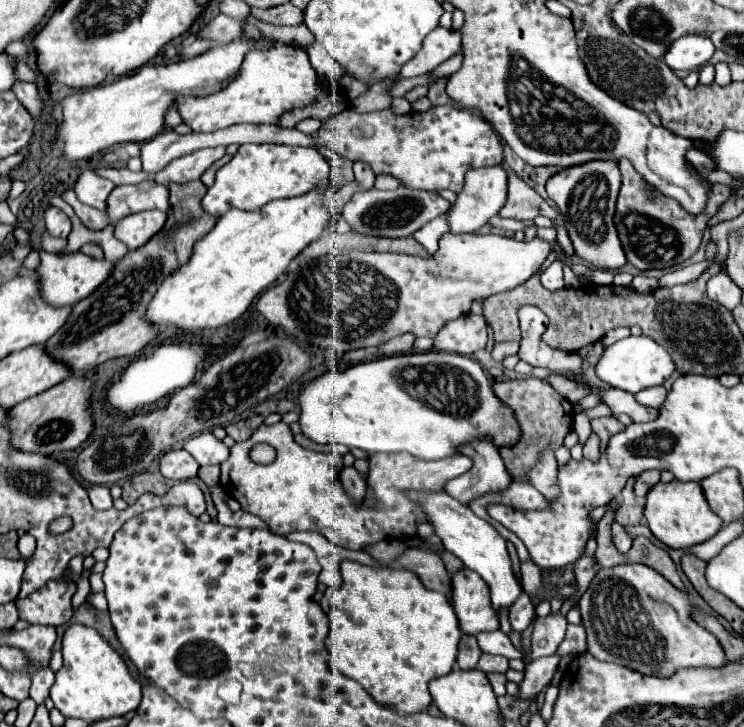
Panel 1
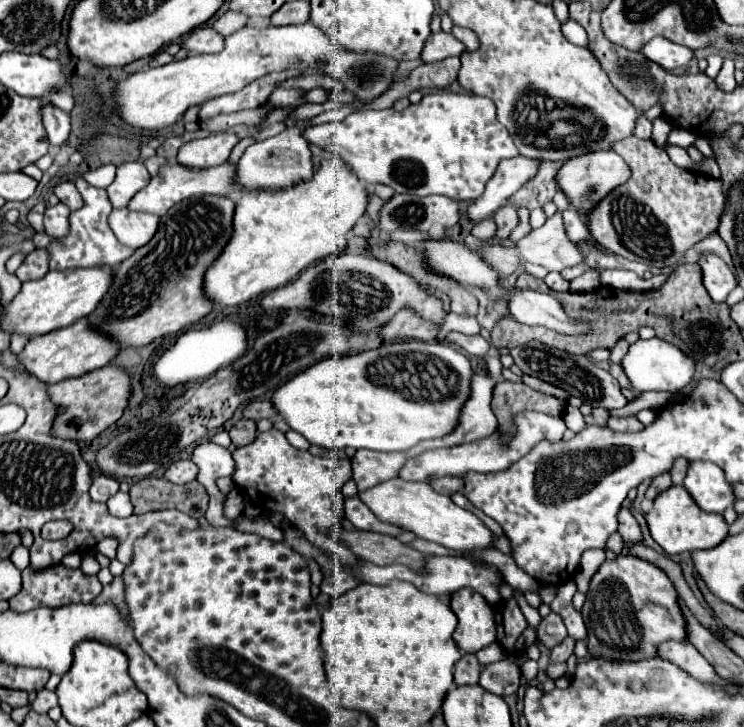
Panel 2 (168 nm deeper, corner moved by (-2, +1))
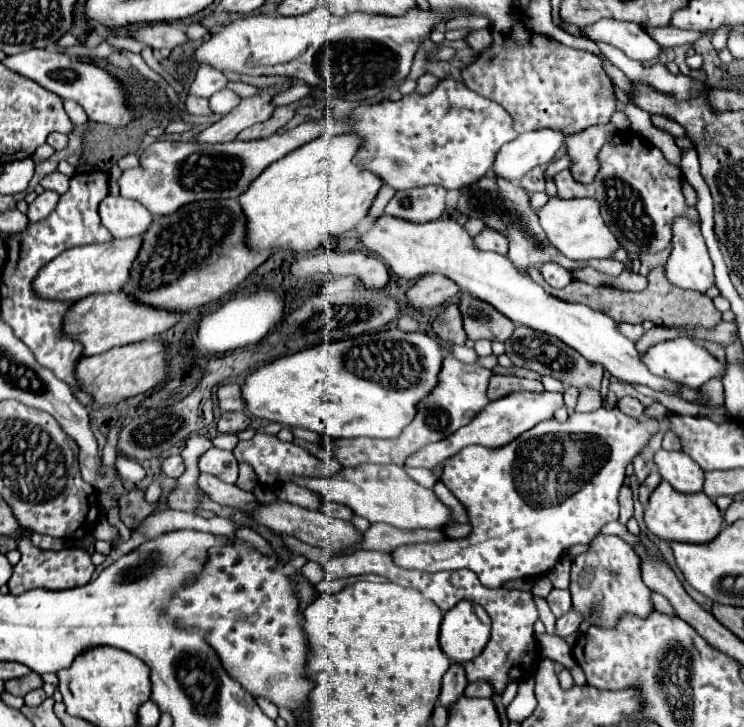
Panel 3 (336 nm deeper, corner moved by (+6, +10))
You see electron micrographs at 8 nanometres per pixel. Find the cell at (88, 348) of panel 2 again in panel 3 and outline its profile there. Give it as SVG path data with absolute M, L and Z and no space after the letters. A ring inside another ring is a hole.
M118 290L110 294L90 294L78 300L64 318L64 332L84 344L84 356L94 356L116 346L158 336L172 328L180 318L182 314L174 314L174 310L150 310L150 306L142 306L142 302L130 298L124 290Z

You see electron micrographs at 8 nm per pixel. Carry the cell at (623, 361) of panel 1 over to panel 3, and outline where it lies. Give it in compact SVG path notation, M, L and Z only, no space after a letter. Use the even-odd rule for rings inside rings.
M676 338L676 340L660 342L652 346L648 352L644 352L644 362L652 374L658 374L658 376L664 376L664 378L670 378L680 384L694 386L694 388L700 388L710 378L722 378L728 366L728 362L716 360L706 348L696 344L692 338Z

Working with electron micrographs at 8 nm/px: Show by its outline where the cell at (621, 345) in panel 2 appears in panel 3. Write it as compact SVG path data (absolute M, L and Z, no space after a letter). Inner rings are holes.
M620 324L620 330L632 342L638 342L642 338L642 334L644 334L644 328L640 324Z

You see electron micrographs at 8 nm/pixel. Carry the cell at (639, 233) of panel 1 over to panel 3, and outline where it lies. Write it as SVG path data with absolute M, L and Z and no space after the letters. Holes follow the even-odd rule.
M626 130L616 134L598 152L600 170L590 184L580 184L568 170L556 174L558 198L596 198L602 204L602 216L618 242L628 252L662 252L672 240L672 220L680 214L698 218L694 208L686 206L680 190L680 170L666 162L662 152L644 142L638 134Z

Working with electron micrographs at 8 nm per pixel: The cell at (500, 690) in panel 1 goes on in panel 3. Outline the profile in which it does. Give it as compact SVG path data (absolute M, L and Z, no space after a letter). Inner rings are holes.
M474 682L466 686L464 692L468 698L490 698L492 696L492 688L486 682Z

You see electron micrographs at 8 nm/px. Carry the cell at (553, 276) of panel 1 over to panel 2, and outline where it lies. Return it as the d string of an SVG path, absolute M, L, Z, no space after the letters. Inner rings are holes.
M548 273L544 277L544 283L552 289L552 291L568 291L568 281L562 279L560 273Z

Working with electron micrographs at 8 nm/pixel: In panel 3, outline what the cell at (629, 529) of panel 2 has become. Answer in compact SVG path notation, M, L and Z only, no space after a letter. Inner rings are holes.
M622 486L620 490L620 522L626 524L634 514L634 508L632 508L632 492L628 486Z

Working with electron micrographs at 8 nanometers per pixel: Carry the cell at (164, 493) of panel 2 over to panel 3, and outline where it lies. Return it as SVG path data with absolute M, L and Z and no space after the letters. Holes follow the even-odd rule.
M132 490L132 492L126 492L122 494L120 498L120 518L122 522L134 530L140 526L140 522L150 516L150 512L154 510L154 504L148 504L144 500L144 492L140 490Z

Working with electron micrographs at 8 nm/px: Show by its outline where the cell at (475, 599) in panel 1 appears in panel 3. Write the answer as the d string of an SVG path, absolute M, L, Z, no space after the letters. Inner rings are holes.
M462 600L442 618L440 648L450 662L474 660L490 640L490 616L476 602Z

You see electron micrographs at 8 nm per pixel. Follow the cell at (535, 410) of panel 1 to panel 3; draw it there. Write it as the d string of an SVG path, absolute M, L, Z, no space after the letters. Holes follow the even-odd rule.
M492 376L490 386L488 386L488 398L498 400L514 390L538 390L538 392L542 392L544 386L540 380L528 380L528 378L518 378L518 376Z

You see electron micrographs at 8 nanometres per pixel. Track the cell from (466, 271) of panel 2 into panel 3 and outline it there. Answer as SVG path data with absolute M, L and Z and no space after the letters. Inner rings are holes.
M380 216L372 226L362 234L362 244L378 254L388 268L400 278L420 278L424 274L444 274L454 280L462 290L472 296L492 304L498 312L510 318L514 324L524 324L528 328L552 334L564 344L570 344L586 360L602 364L612 376L622 378L630 384L644 384L666 396L678 396L692 404L706 406L708 398L698 388L682 386L678 382L668 382L668 378L658 378L650 374L648 366L642 362L642 352L636 350L634 342L618 332L618 322L608 314L592 310L584 304L570 304L558 300L544 292L530 276L518 272L514 264L496 252L484 252L474 246L474 240L466 230L452 218L438 218L432 222L404 222L404 218Z

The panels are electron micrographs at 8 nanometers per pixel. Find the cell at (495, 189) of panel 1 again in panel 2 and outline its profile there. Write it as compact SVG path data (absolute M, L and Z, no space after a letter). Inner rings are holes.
M524 155L502 161L490 177L490 181L486 183L482 197L478 197L468 207L468 219L472 223L480 223L486 217L490 217L498 207L502 207L510 199L510 195L514 195L530 177L534 177L538 163L540 161L526 159Z

